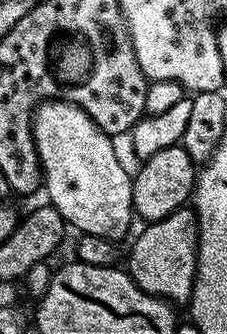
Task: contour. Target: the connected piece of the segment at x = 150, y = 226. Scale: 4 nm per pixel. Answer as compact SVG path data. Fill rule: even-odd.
M195 209L175 210L170 216L147 223L143 228L136 239L131 239L132 251L126 263L128 274L142 292L173 304L187 303L196 283L196 254L200 250L200 225L196 222Z

